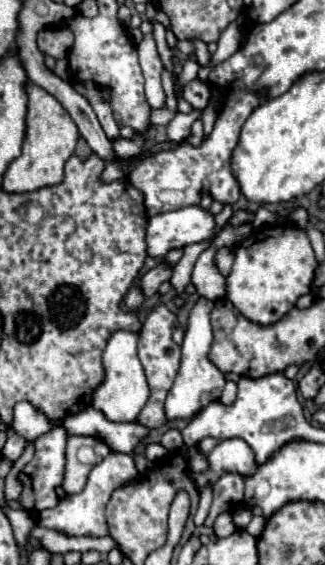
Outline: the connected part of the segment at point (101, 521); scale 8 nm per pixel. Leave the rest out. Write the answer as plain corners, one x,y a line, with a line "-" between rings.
111,452
103,462
99,462
89,478
87,478
87,486
83,492
73,494
73,496
65,496
63,500
59,500
59,504
55,508
43,510
37,514
37,524
49,530
57,530
61,534
67,536
107,536
107,526
105,526
105,504
111,498
111,492
121,486
121,482
133,482
133,478
137,478
137,468
135,462
129,454
121,454
121,452

